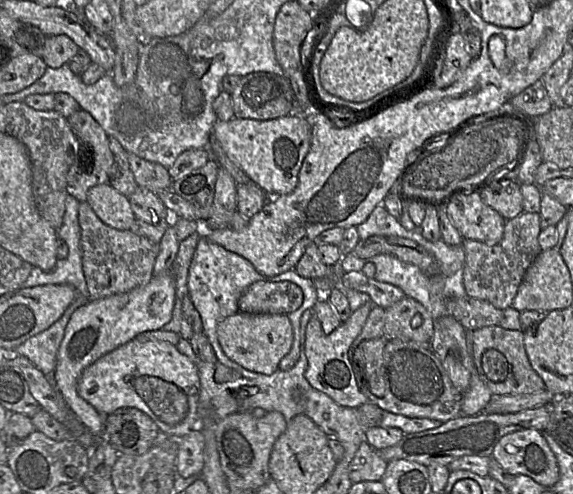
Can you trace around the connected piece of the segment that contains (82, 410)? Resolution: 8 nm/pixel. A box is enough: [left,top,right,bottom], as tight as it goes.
[53,271,176,434]

